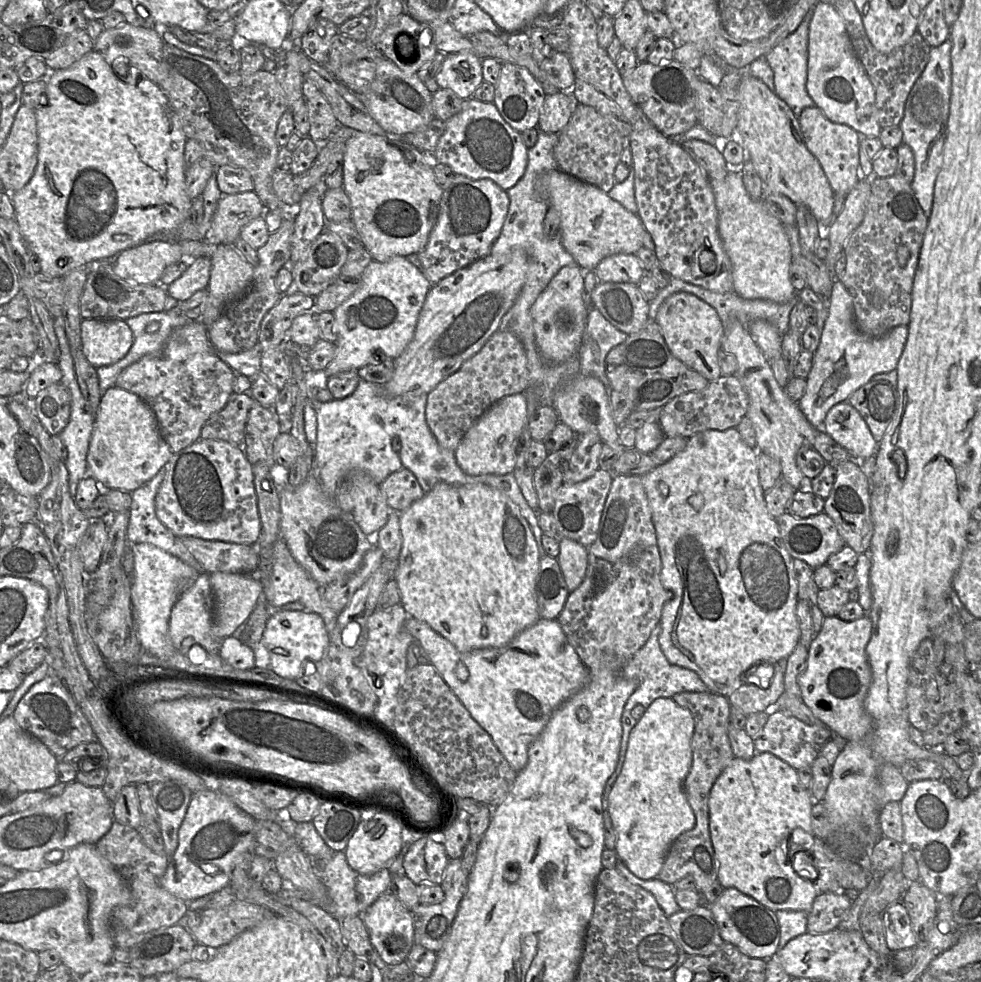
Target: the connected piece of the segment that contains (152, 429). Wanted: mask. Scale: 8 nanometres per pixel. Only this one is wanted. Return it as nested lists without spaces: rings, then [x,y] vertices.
[[[112,387],[102,395],[95,414],[87,465],[88,475],[91,475],[103,490],[121,490],[131,493],[151,480],[168,463],[172,454],[169,445],[161,435],[152,408],[144,400],[119,387]]]

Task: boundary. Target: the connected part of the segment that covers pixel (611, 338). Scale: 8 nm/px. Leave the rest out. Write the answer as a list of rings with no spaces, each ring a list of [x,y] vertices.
[[[590,307],[585,334],[578,352],[580,375],[598,378],[610,393],[611,386],[606,375],[606,356],[627,337],[628,334],[614,327],[596,307]]]

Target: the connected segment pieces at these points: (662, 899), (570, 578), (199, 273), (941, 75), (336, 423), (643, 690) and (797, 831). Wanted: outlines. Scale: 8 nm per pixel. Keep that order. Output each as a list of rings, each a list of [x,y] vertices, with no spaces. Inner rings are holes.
[[[622,860],[617,861],[616,870],[621,873],[632,884],[641,886],[652,893],[658,905],[661,907],[667,917],[679,912],[681,907],[676,902],[674,888],[672,885],[658,879],[641,879],[634,875]]]
[[[568,538],[560,539],[559,544],[560,553],[557,560],[567,589],[572,593],[585,579],[588,568],[588,548]]]
[[[198,257],[189,260],[188,269],[176,279],[166,291],[178,301],[189,299],[195,292],[208,286],[211,273],[211,260],[208,257]]]
[[[950,39],[931,48],[929,62],[908,95],[904,117],[899,125],[903,133],[903,144],[909,146],[914,155],[915,171],[911,188],[928,218],[932,212],[936,178],[943,164],[952,84],[951,50]]]
[[[361,379],[351,395],[343,399],[320,402],[316,399],[319,388],[311,389],[306,382],[305,388],[307,398],[317,416],[317,438],[313,445],[314,473],[331,498],[335,498],[342,482],[351,472],[366,473],[379,486],[391,473],[402,467],[414,474],[424,494],[438,482],[451,485],[484,484],[500,490],[519,506],[521,514],[533,532],[540,558],[546,555],[542,545],[543,532],[538,523],[538,511],[528,505],[514,474],[472,476],[464,473],[457,464],[455,451],[443,448],[426,422],[428,393],[389,396],[385,393],[383,384],[374,384]],[[394,437],[399,438],[402,444],[399,454],[392,449],[391,443]]]
[[[658,624],[651,632],[647,642],[641,647],[633,657],[626,663],[621,671],[621,675],[631,681],[639,683],[639,687],[631,694],[627,700],[621,717],[622,723],[622,740],[620,745],[620,753],[618,764],[614,773],[610,776],[606,782],[604,792],[610,793],[614,783],[621,773],[622,767],[625,762],[629,735],[632,729],[635,727],[638,721],[636,721],[632,715],[631,710],[637,704],[642,705],[647,709],[650,704],[657,698],[666,697],[672,698],[675,694],[680,692],[710,692],[708,687],[704,684],[701,678],[693,670],[683,668],[677,665],[669,663],[663,654],[659,644],[659,634],[661,632],[661,626]]]
[[[795,828],[790,835],[788,853],[790,857],[797,851],[804,850],[813,857],[818,870],[818,878],[813,880],[818,892],[836,892],[845,894],[846,889],[864,890],[870,874],[857,863],[837,855],[823,840],[802,828]]]

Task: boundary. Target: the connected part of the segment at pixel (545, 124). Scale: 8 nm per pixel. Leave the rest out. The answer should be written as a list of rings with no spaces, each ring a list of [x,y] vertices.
[[[569,91],[546,95],[538,129],[546,133],[560,133],[567,125],[576,108],[575,96]]]

